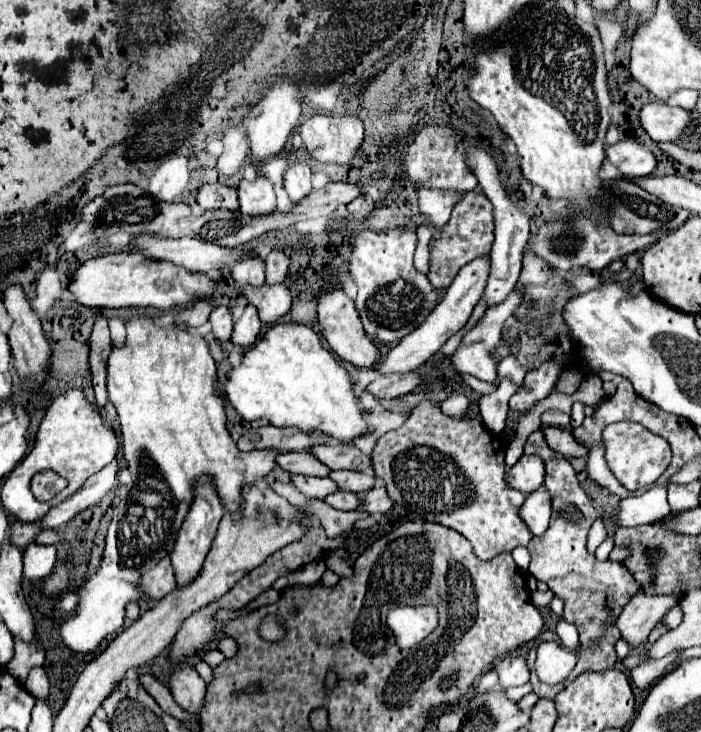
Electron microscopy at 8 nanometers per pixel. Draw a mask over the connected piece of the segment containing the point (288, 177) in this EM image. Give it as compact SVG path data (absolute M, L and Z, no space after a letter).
M305 162L291 164L287 174L285 174L285 182L283 184L285 184L285 190L287 190L287 194L289 194L293 204L297 204L303 198L307 198L307 194L311 194L311 190L313 190L309 166Z

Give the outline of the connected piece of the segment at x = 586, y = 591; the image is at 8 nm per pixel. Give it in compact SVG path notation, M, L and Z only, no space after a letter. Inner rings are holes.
M541 430L533 432L525 444L525 454L537 454L545 462L545 488L549 490L553 498L553 516L549 530L533 538L529 542L529 574L533 574L537 580L545 582L559 598L565 600L565 614L563 618L577 626L581 650L577 656L577 666L573 668L569 682L573 682L583 672L601 672L607 668L613 668L617 662L613 644L621 638L619 630L615 628L615 618L623 610L623 606L629 602L629 598L641 588L635 578L627 572L627 568L621 562L599 562L593 554L587 552L587 528L591 526L591 514L595 514L591 498L585 494L585 490L577 482L577 474L573 466L555 450L551 450L545 442L545 436ZM603 624L609 624L611 628L603 628Z

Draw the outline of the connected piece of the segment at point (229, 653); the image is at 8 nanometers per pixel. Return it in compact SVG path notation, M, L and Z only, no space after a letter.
M225 636L218 642L217 649L219 649L226 658L232 658L237 652L237 644L231 636Z

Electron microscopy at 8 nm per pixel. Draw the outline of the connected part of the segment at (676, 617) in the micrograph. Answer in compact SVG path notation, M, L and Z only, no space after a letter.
M679 606L671 608L671 610L663 616L663 620L665 620L665 624L667 624L669 628L677 628L677 626L681 624L681 620L683 620L683 612L681 612L681 608L679 608Z

